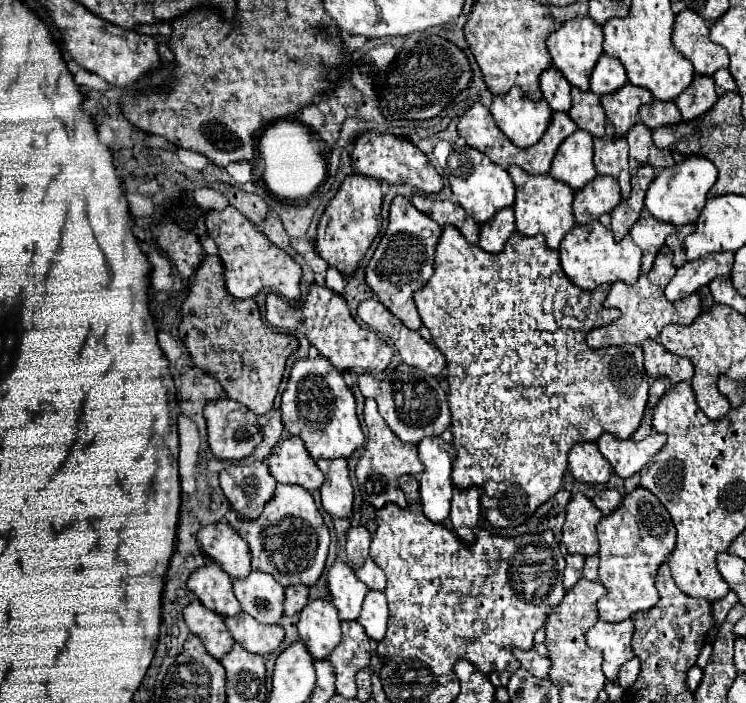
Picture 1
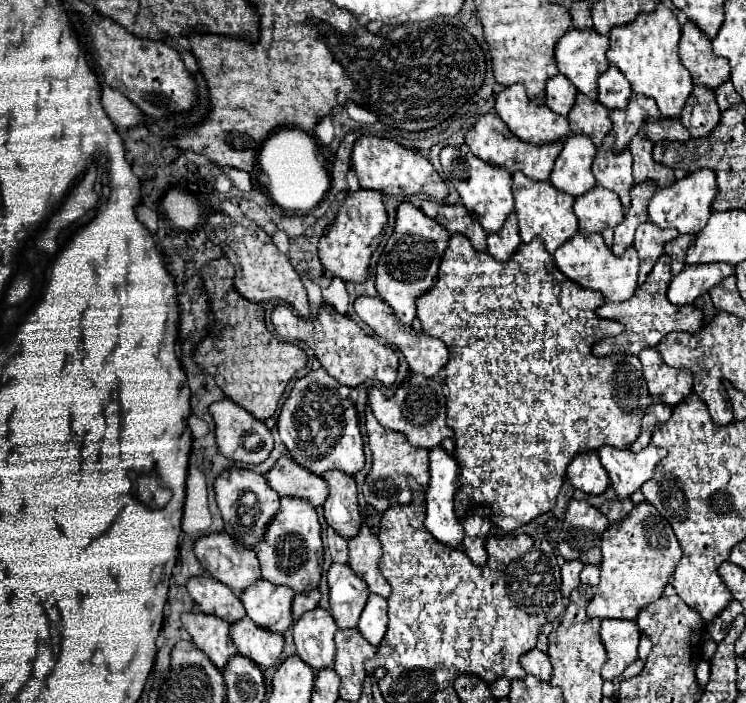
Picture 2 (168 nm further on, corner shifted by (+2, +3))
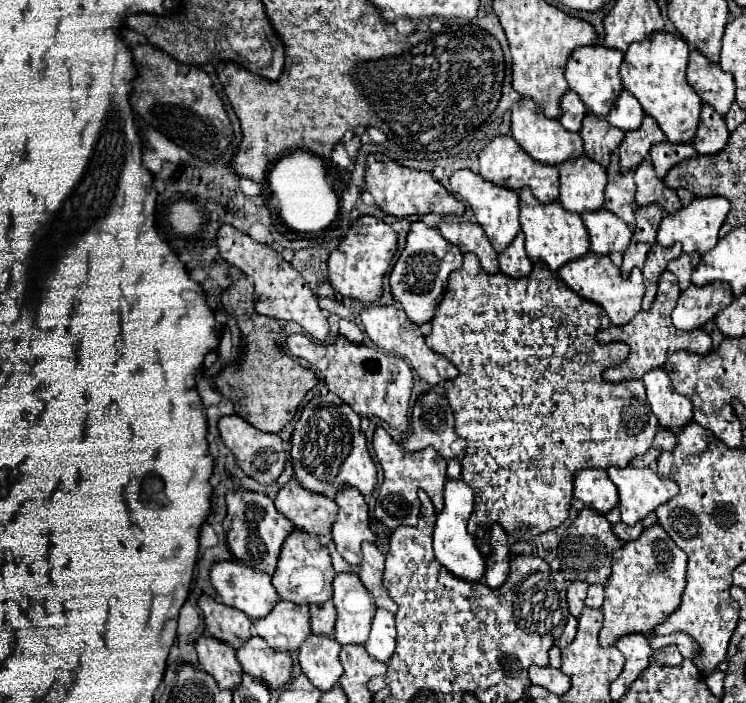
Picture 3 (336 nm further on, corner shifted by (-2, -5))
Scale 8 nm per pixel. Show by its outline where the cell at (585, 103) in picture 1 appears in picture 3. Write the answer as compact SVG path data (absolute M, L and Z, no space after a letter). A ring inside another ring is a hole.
M586 114L586 118L582 120L580 136L584 140L586 156L596 160L602 166L608 166L610 154L622 142L624 132L610 126L606 120L602 120L602 118L594 116L594 114Z

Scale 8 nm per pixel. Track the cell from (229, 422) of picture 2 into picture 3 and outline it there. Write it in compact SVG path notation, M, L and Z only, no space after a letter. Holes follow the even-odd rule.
M230 414L230 416L222 416L218 420L218 430L220 430L220 438L222 442L232 450L232 454L236 456L238 466L252 476L254 480L258 480L260 484L272 484L276 482L276 478L280 476L280 472L284 470L284 462L286 462L286 452L282 448L282 440L278 434L270 434L270 432L262 432L258 428L254 428L252 424L248 424L244 418L240 418L238 414Z

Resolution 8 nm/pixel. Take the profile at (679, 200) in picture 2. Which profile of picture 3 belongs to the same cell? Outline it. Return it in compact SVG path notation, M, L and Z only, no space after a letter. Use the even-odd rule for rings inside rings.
M710 196L710 198L694 198L688 206L682 206L678 212L668 214L662 218L658 228L658 244L672 246L674 242L680 242L684 252L708 252L718 242L718 230L730 210L730 202L724 196Z

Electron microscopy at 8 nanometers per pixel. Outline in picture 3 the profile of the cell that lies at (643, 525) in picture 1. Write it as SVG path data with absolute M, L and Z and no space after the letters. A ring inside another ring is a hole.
M660 524L644 528L640 538L624 542L622 548L614 552L612 574L604 588L604 624L598 642L602 646L612 646L624 634L650 634L654 626L678 608L684 586L686 554L674 544L666 530L660 528Z

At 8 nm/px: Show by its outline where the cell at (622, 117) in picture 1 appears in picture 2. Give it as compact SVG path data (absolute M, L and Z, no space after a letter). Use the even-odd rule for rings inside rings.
M632 94L626 110L610 110L610 120L614 124L614 152L620 154L628 148L630 140L640 132L640 126L646 118L660 118L660 110L652 98L642 98L640 94Z

